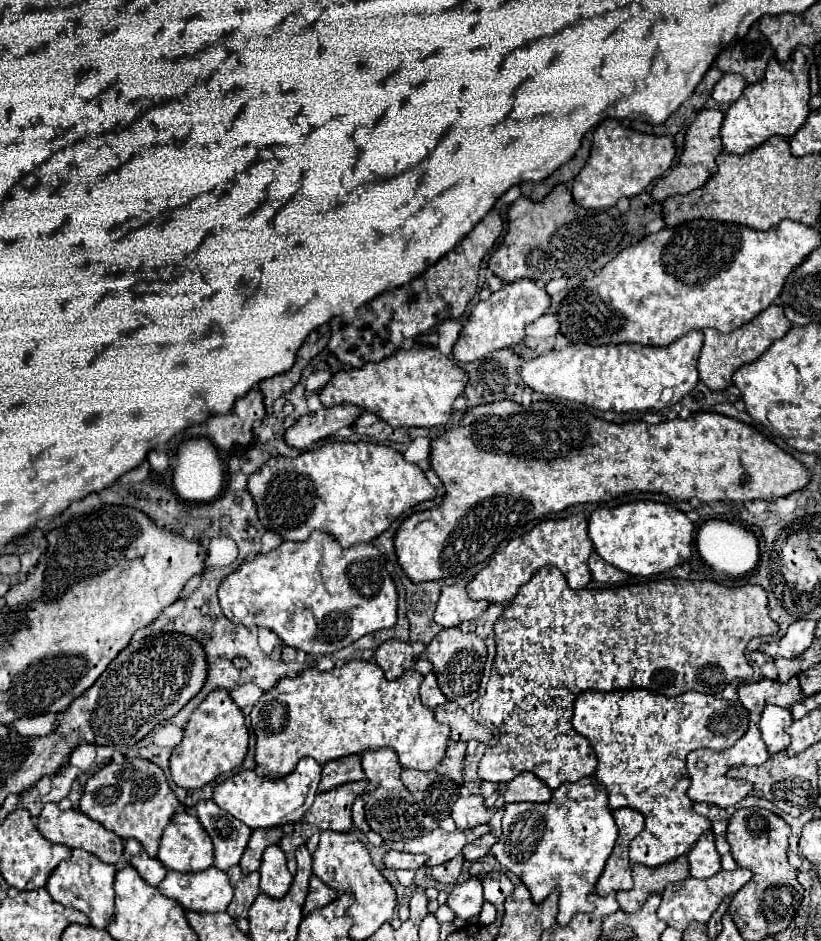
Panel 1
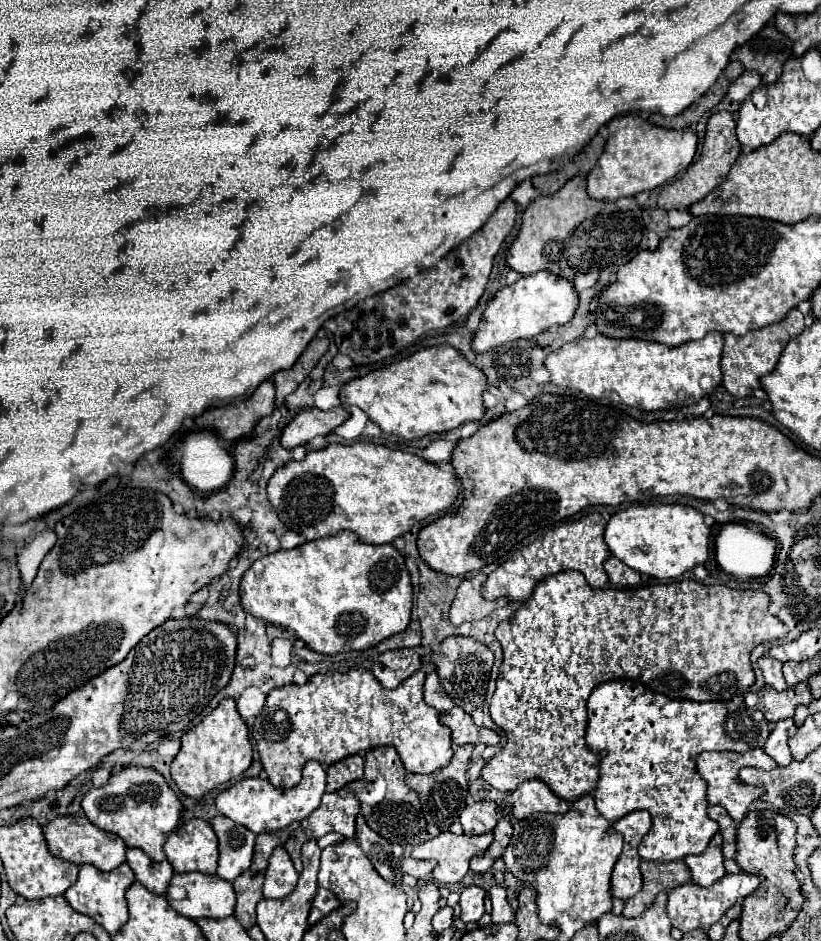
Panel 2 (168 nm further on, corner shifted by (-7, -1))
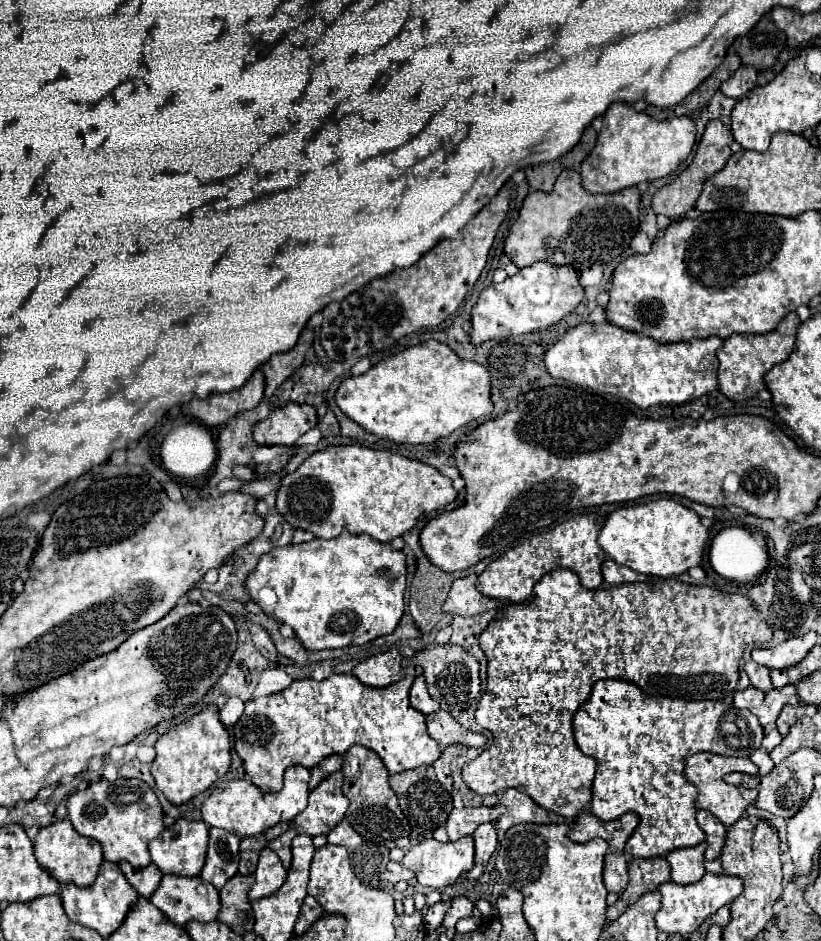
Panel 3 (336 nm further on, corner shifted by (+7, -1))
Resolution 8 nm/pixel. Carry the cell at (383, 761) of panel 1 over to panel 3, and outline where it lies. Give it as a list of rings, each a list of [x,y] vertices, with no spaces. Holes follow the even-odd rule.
[[[354,745],[342,755],[342,759],[344,759],[342,793],[350,801],[350,807],[346,811],[346,821],[356,829],[356,833],[360,833],[364,839],[372,843],[380,843],[388,849],[394,847],[406,849],[410,841],[410,825],[402,809],[398,807],[398,797],[388,785],[388,771],[380,761],[380,757],[362,745]]]

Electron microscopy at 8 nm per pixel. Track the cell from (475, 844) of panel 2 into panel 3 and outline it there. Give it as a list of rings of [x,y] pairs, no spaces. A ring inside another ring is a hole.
[[[470,835],[462,837],[460,841],[454,841],[454,843],[452,841],[440,843],[436,839],[426,839],[404,855],[402,865],[416,869],[416,879],[420,885],[432,887],[432,889],[444,889],[444,887],[454,885],[462,873],[466,873],[474,867],[474,841]]]

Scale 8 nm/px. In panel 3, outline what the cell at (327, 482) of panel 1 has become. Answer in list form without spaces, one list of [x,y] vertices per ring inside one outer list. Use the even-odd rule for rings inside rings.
[[[340,445],[312,453],[294,473],[286,475],[278,489],[276,509],[294,527],[312,531],[322,539],[334,539],[342,531],[350,531],[352,535],[368,533],[382,543],[390,543],[394,537],[402,537],[406,531],[410,531],[420,515],[438,511],[456,497],[458,491],[454,489],[452,479],[426,463],[362,445]]]

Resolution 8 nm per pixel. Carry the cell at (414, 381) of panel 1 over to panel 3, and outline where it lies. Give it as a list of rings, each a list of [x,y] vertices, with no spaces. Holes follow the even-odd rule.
[[[428,339],[422,345],[414,345],[404,349],[402,353],[396,353],[392,357],[382,359],[376,363],[370,371],[358,377],[348,377],[340,383],[336,391],[336,403],[352,421],[356,421],[360,427],[364,427],[368,433],[374,433],[376,437],[390,439],[396,443],[434,443],[442,437],[448,437],[458,427],[464,427],[466,423],[488,417],[494,409],[490,395],[492,395],[492,377],[488,369],[484,369],[480,363],[460,359],[446,343],[440,343],[436,339]]]

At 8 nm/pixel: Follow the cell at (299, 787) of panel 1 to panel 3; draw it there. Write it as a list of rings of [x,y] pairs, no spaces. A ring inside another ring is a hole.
[[[288,767],[284,773],[284,787],[278,793],[262,793],[248,779],[222,781],[212,795],[202,805],[202,821],[210,827],[226,829],[238,837],[260,835],[268,827],[274,827],[280,821],[290,821],[298,813],[306,809],[306,793],[308,793],[310,771],[306,767]]]

